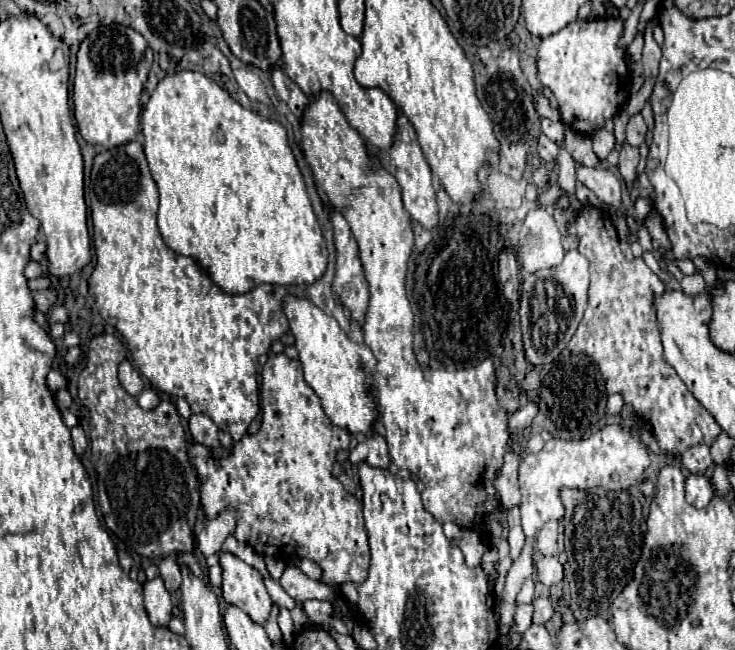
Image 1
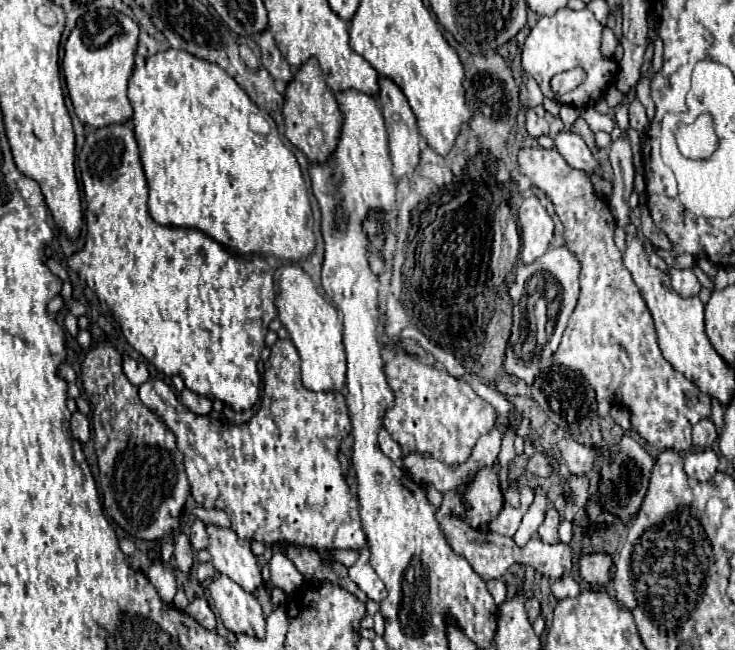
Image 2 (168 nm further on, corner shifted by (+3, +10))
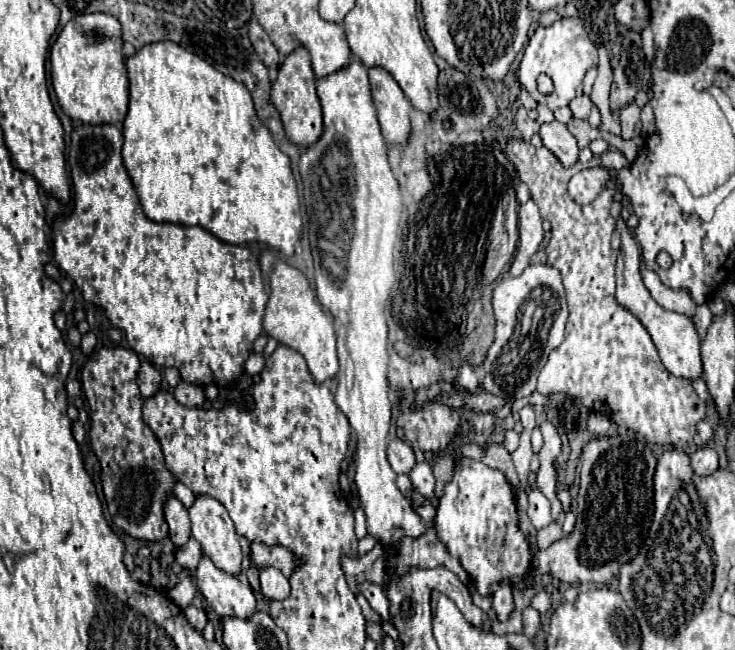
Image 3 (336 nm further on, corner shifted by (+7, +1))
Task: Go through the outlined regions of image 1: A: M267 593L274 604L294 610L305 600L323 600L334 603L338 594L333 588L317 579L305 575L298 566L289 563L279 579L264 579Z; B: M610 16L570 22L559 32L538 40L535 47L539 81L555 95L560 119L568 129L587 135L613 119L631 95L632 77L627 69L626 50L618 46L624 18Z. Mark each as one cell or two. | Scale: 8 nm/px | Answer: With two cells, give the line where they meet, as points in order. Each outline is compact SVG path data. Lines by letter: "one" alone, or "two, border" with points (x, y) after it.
A: two, border (276, 580), (276, 583), (297, 605)
B: one

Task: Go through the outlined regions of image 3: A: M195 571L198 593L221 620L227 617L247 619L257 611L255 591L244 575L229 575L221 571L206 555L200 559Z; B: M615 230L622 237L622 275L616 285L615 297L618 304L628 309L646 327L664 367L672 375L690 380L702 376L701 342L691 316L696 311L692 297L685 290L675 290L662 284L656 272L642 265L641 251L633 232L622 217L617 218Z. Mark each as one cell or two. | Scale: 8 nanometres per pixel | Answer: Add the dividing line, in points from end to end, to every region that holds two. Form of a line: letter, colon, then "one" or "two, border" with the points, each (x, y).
A: one
B: two, border (642, 265), (640, 267), (640, 275), (649, 294), (667, 310), (690, 316)

